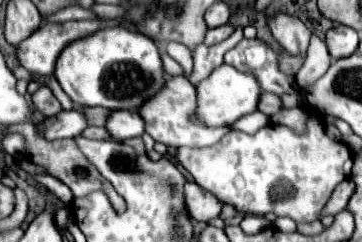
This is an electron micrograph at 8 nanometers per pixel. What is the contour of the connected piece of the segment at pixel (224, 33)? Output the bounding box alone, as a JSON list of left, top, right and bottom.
[206,25,234,45]

